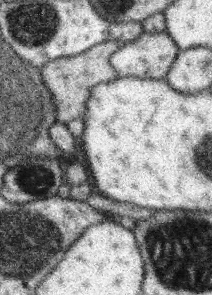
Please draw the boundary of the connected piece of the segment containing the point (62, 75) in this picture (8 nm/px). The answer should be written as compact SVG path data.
M110 40L94 45L84 53L74 56L59 57L45 63L42 68L42 77L45 86L51 91L57 121L67 124L74 119L82 118L86 113L86 102L91 94L91 89L99 83L106 83L118 77L116 70L111 66L110 58L122 43Z

